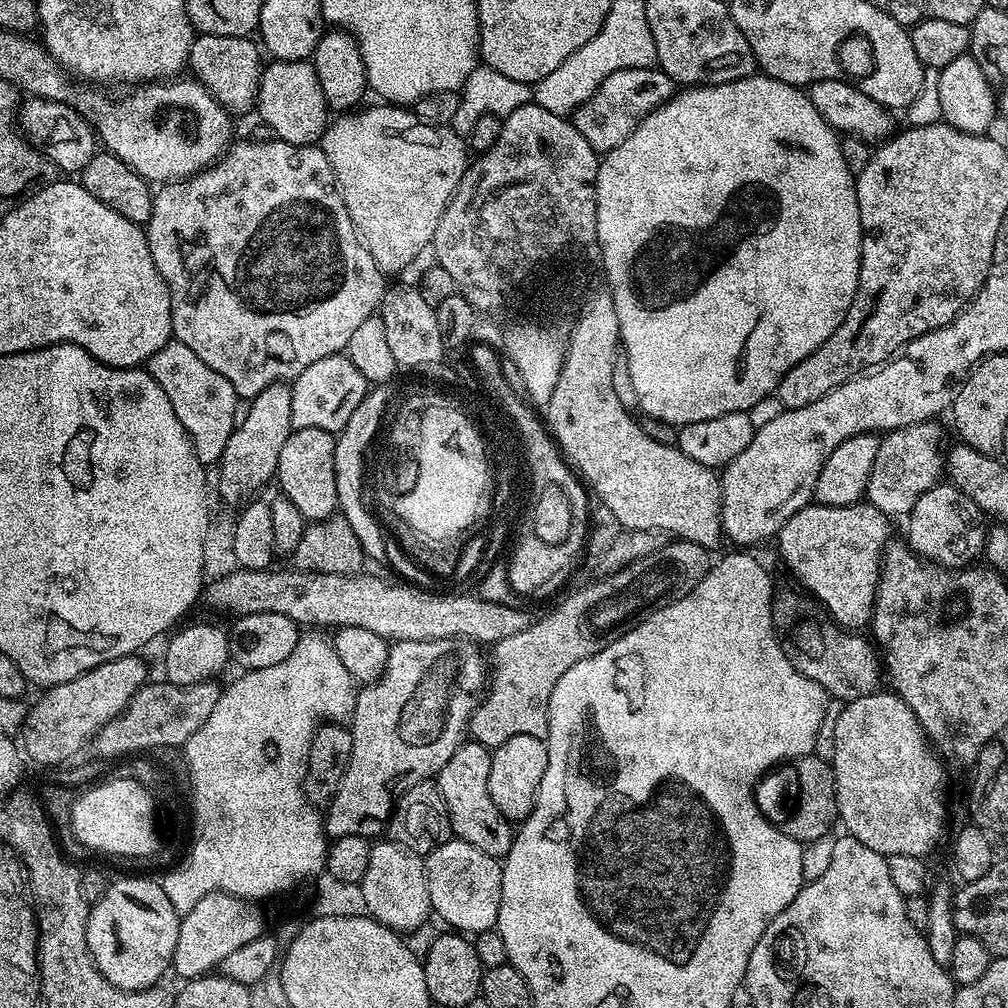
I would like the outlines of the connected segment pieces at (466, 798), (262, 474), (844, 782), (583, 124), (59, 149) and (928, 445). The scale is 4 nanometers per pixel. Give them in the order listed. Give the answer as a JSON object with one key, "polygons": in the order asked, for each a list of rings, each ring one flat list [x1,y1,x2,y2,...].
{"polygons":[[[461,742,458,750,450,754,450,762,446,762,446,766,442,766,442,770,438,773,438,783,448,807,452,836,477,847,483,854,503,858,508,855,512,845,514,828,490,798,488,783,491,761,492,754,489,749,475,742]],[[284,382,274,384,271,388,262,390,262,394,251,397,249,416,242,426,238,426,230,434,230,442,226,442,226,450,222,450,222,458,218,461,220,496,226,503,243,505,259,493,256,491,267,480,271,481,275,477,278,454,282,454,286,438,290,438,294,431,290,418,291,409,292,390]],[[877,690,866,694,862,698,854,698,847,701,844,704,842,714,838,714,838,722,834,726,834,758,830,763,836,775,836,810,838,820,841,825,844,823,843,831,847,835,858,838,858,842,870,846,870,850,878,850,878,854,886,857,893,856,894,854,910,854,911,856,921,858,927,857,927,852,939,842,940,835,944,832,945,765,941,763,937,753,930,747,930,741,924,735,924,730,914,714,914,710,910,710,910,706,906,706,903,698,891,690]],[[657,67,623,68,610,74,595,95,573,113,572,121,592,149,603,154,620,146,656,108,672,98,675,81]],[[25,99,18,124,28,143,40,151,61,173,79,174,98,151,98,137,92,131,92,125,86,123,73,108,62,102]],[[925,422,911,424,905,428,894,428,881,439,878,446,878,458,874,458,874,470,870,470,870,482,866,493,867,503,882,510,889,518,907,517,914,502,922,498,926,490,938,483,946,456,940,452,939,423]]]}

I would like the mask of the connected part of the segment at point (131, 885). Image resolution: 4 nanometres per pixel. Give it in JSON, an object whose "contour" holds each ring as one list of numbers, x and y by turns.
{"contour":[[128,876,125,880,113,879,106,894,96,904,91,905,86,926,86,942,98,970,111,984,127,992,137,992,159,985,164,971,169,971,174,946,178,946,181,913,170,906,166,890,159,879,147,880,144,876]]}

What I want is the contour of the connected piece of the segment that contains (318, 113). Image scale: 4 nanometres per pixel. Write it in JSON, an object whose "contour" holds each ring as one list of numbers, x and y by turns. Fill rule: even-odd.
{"contour":[[272,60,263,65,256,108,268,123,273,137,291,144,316,144,323,141,330,123,330,109,322,94,318,74,308,60]]}

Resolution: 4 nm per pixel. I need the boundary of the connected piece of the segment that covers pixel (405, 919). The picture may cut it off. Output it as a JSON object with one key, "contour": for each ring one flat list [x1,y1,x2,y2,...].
{"contour":[[398,843,372,844,370,862,366,874,359,885,366,898,367,915,379,924,385,924,401,934,407,928,416,928,432,912,427,871,424,868,425,857,419,852,411,852]]}

